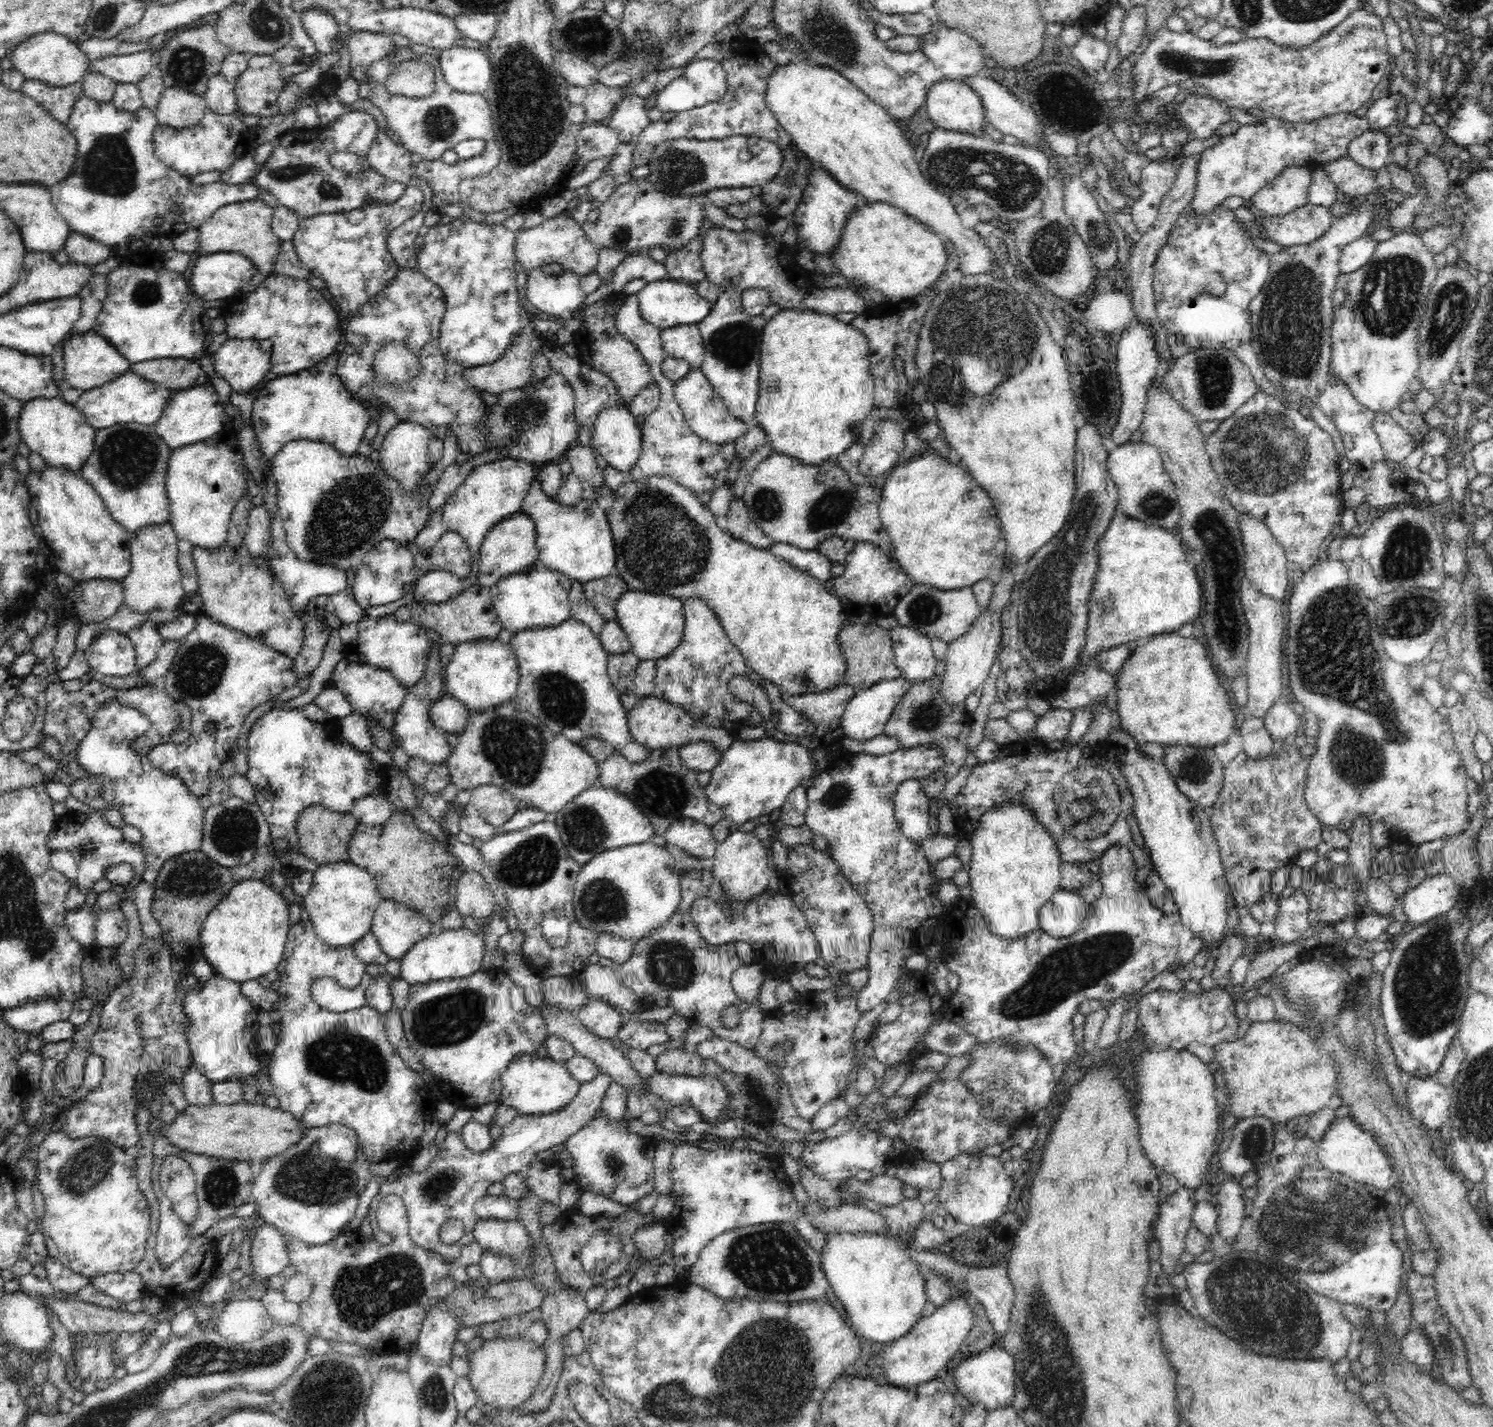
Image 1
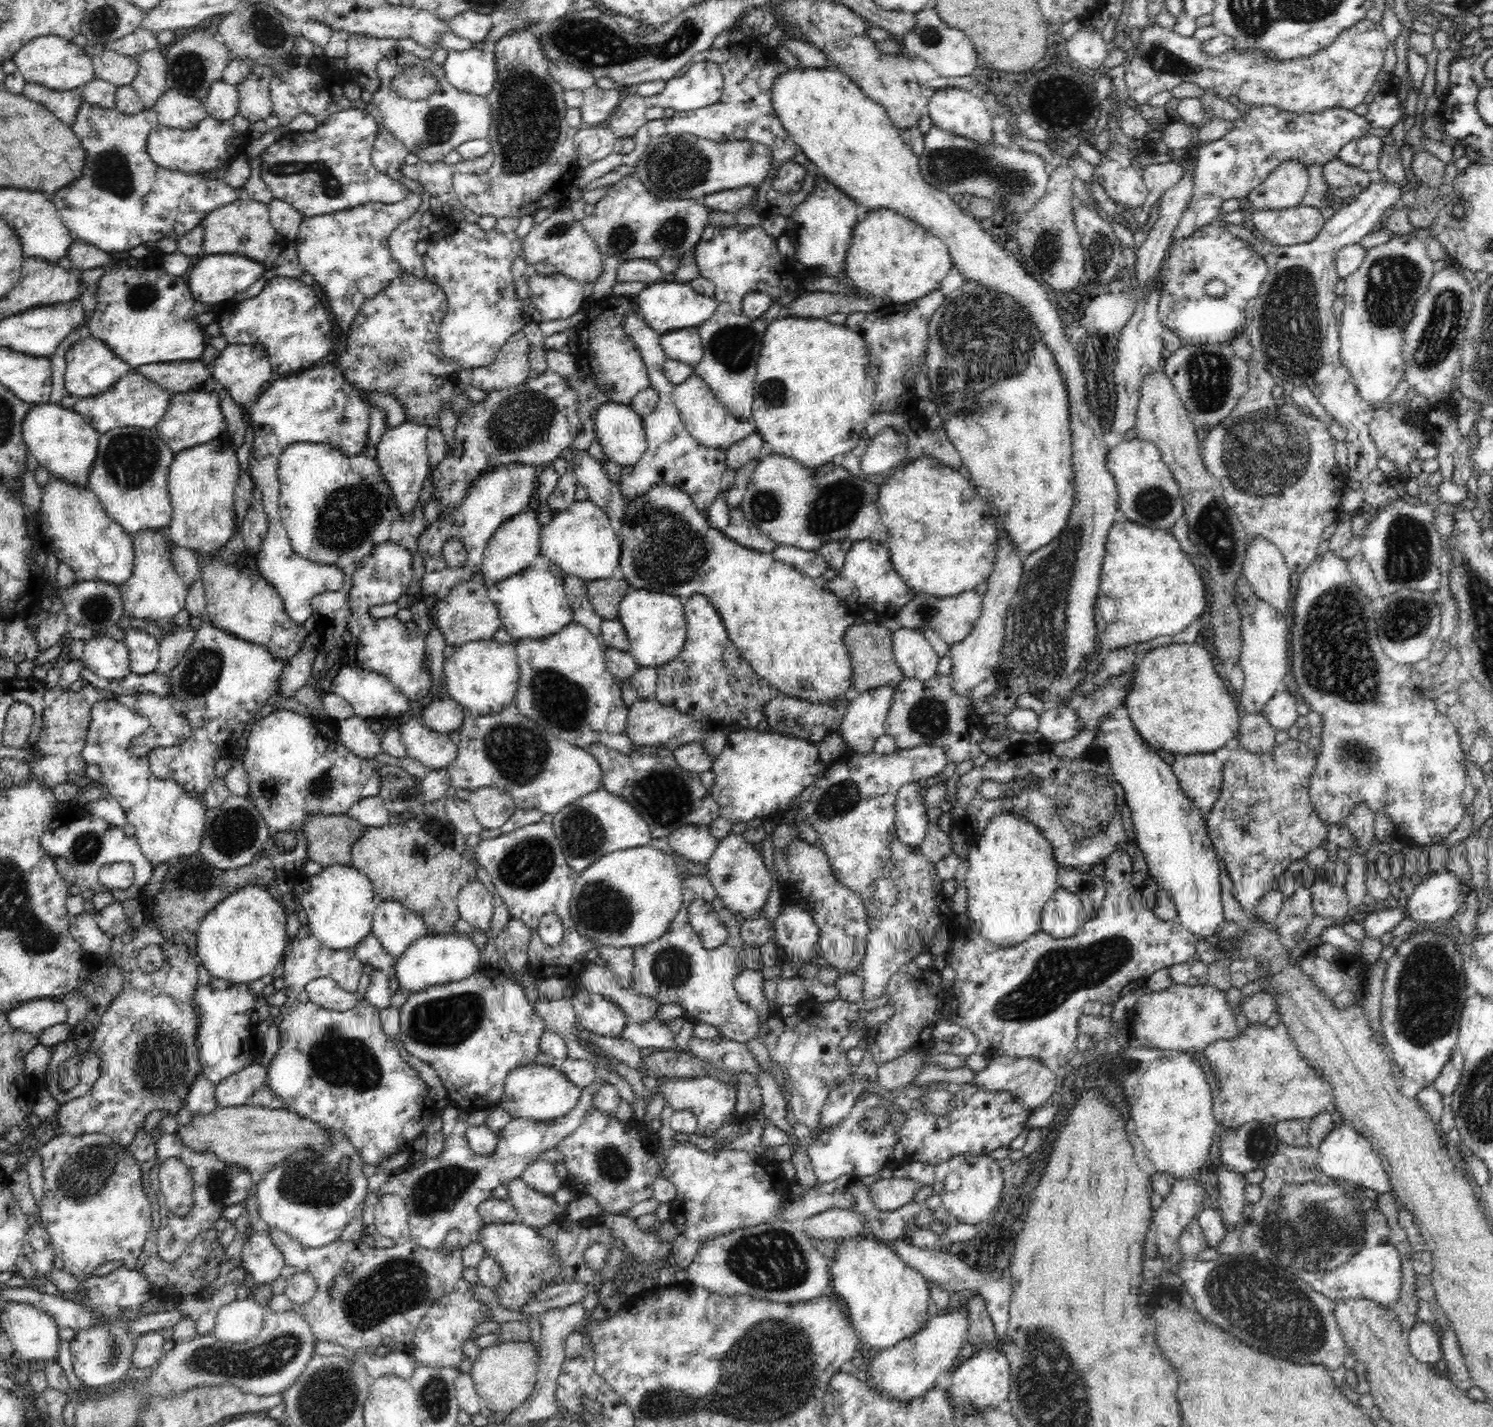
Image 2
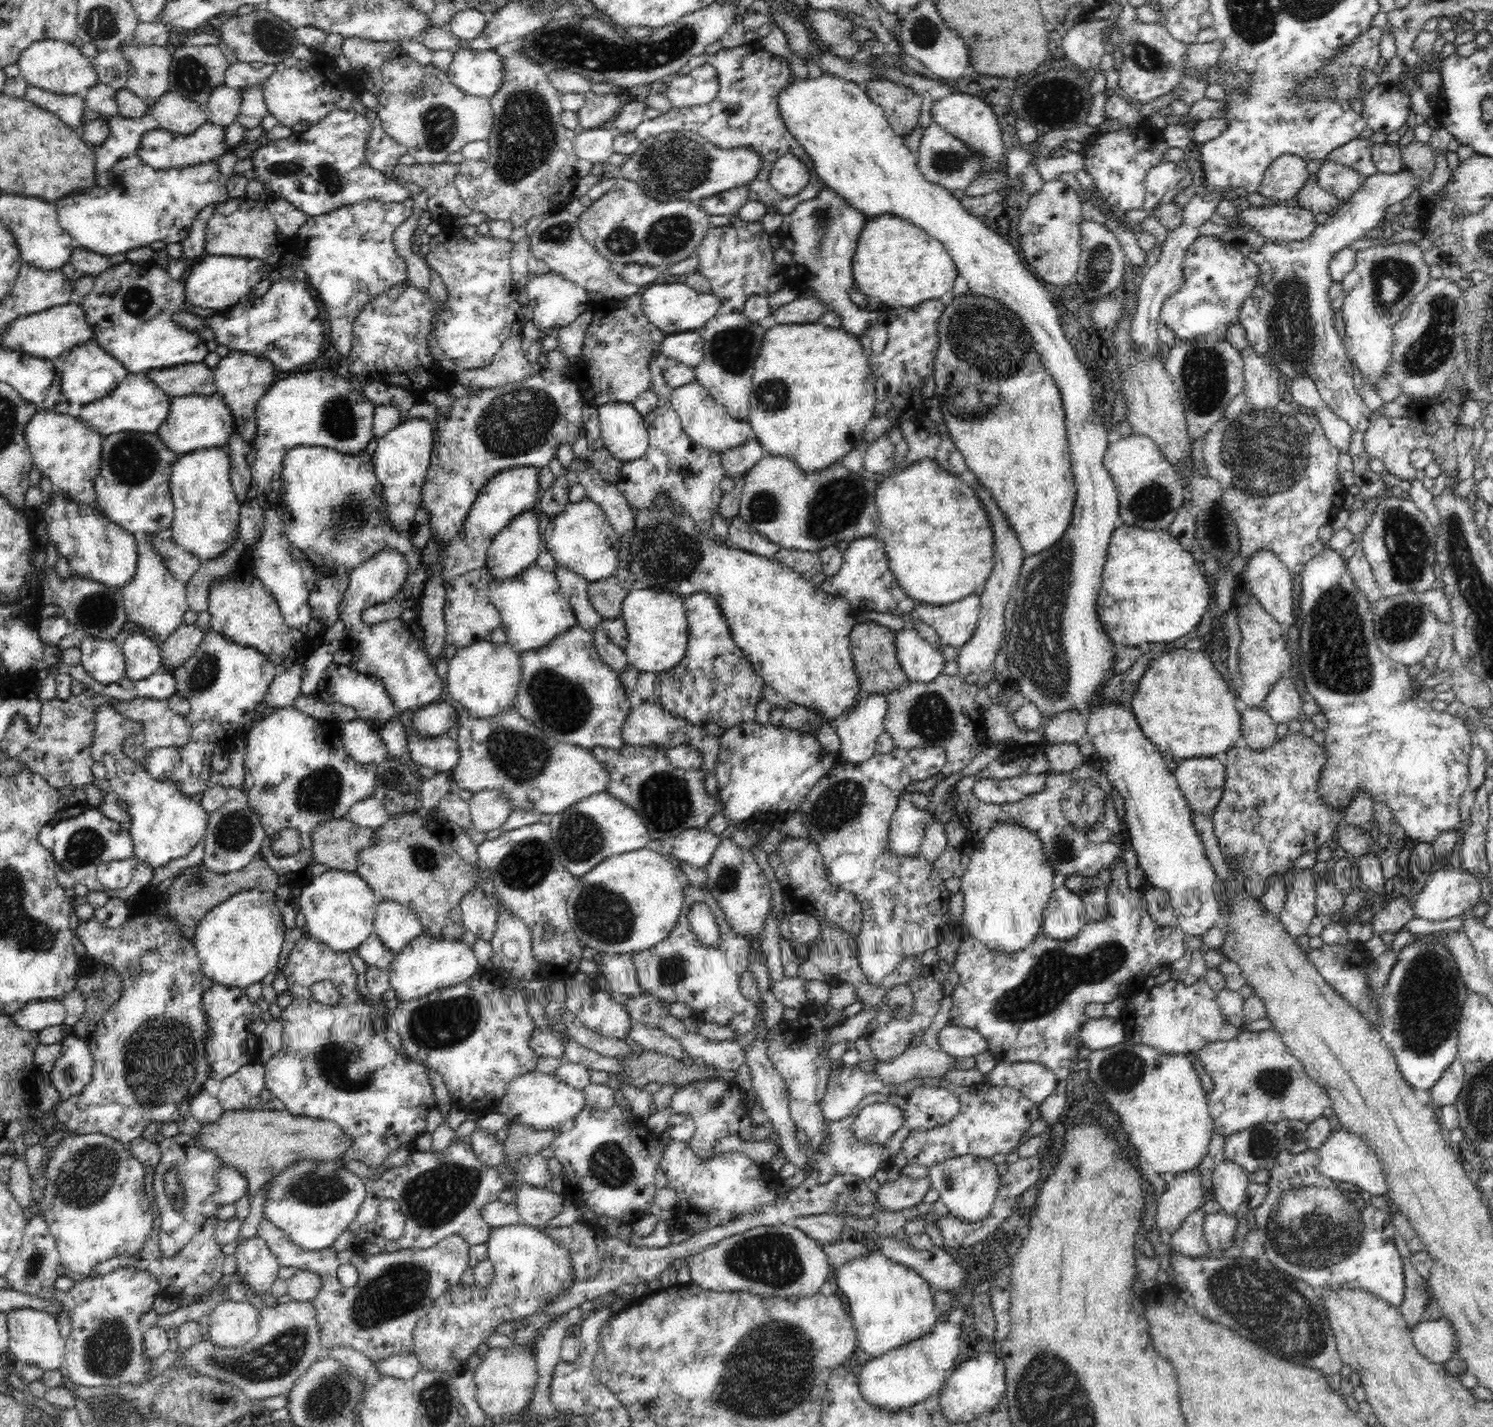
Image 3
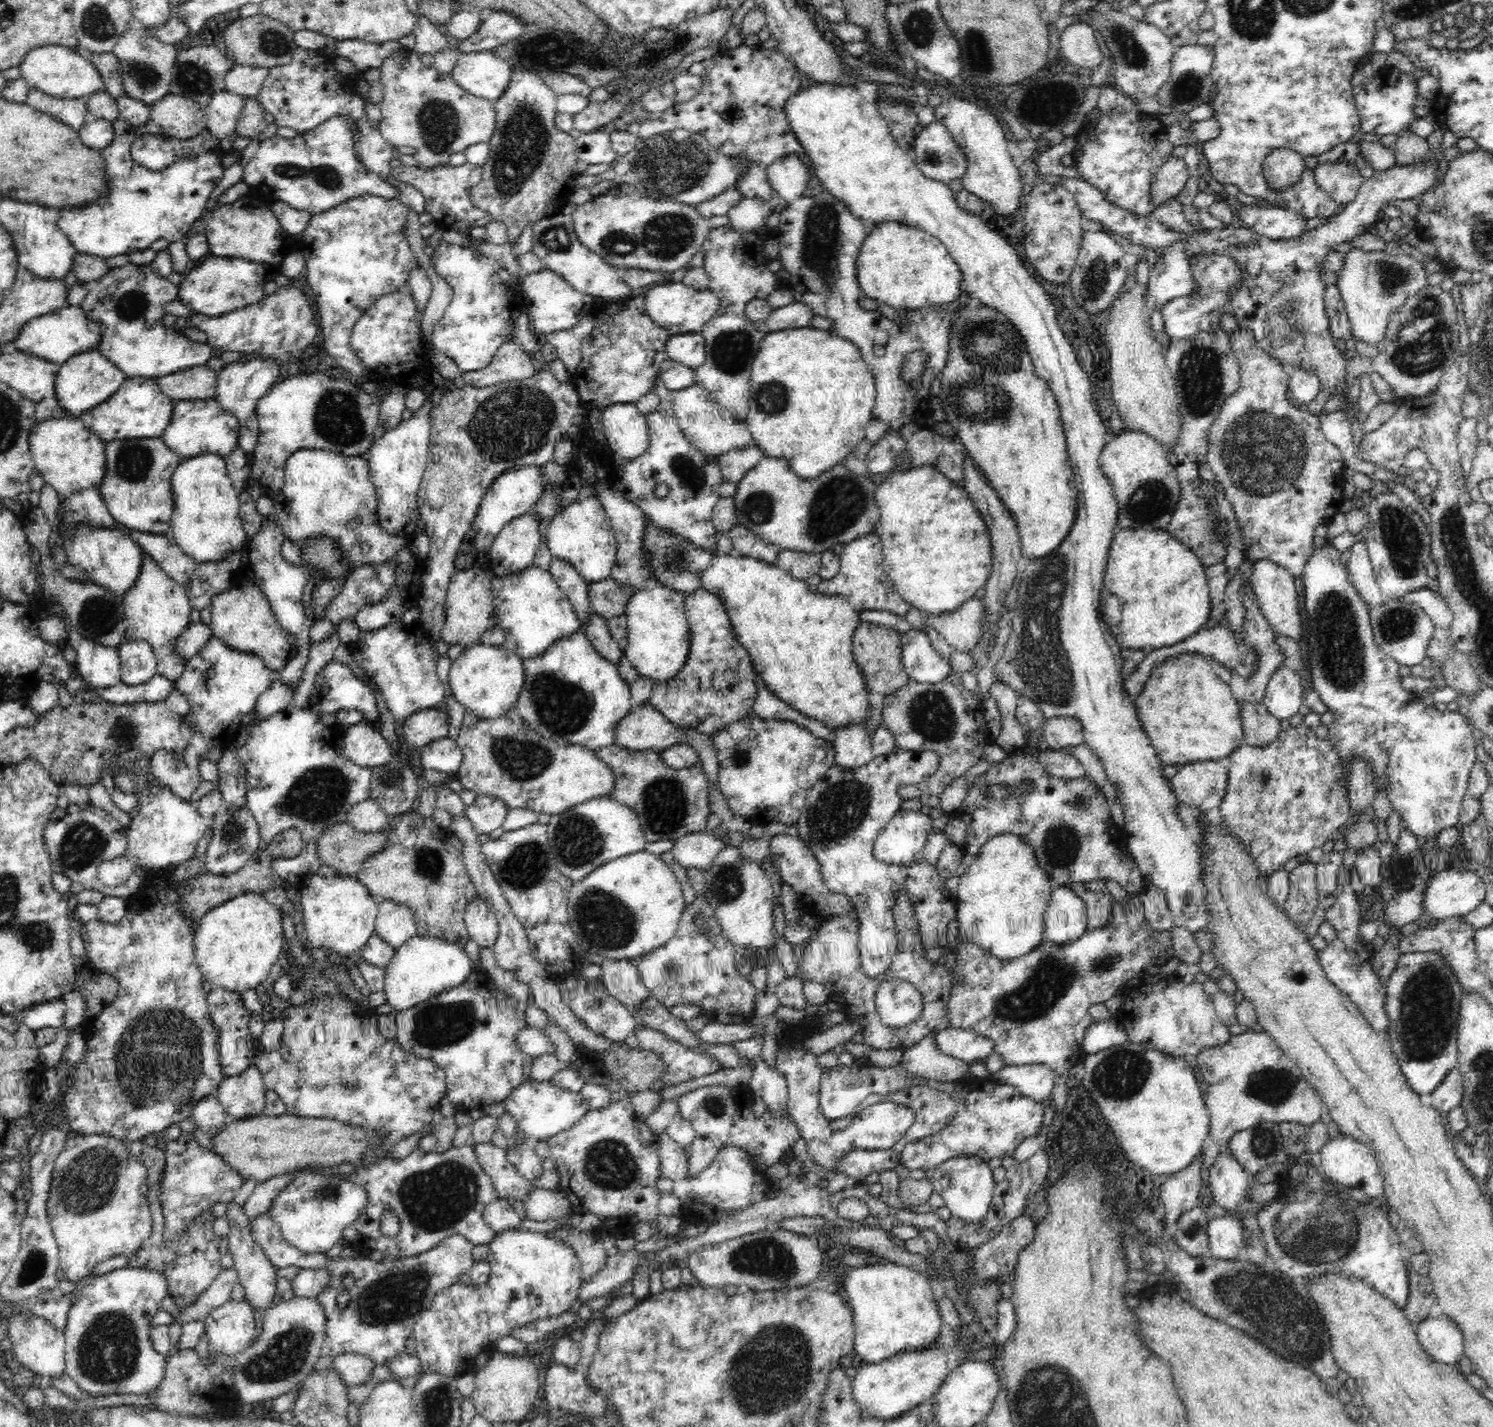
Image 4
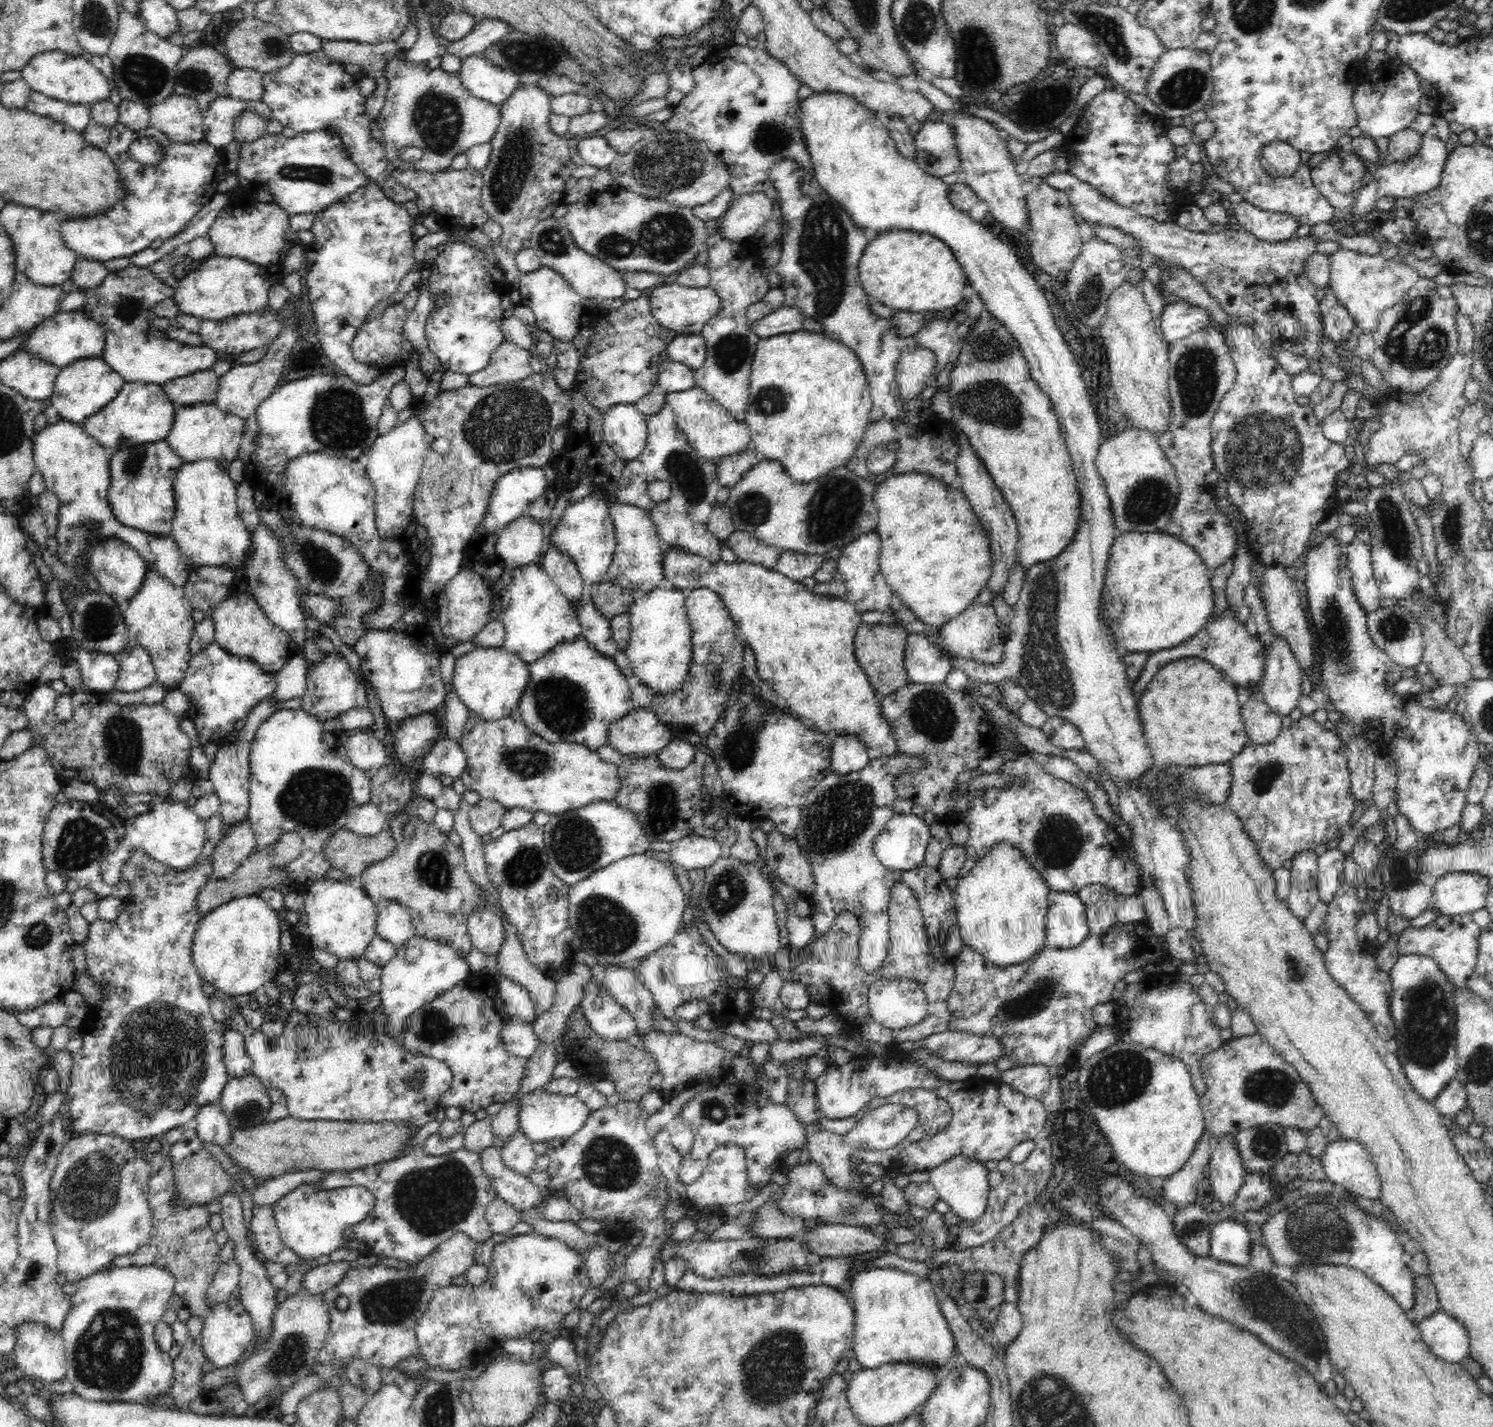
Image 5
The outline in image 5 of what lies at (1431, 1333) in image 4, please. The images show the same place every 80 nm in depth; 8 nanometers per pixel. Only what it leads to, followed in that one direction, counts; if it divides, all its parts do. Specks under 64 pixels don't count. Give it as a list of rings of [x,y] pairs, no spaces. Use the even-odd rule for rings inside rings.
[[[1436,1312],[1418,1323],[1422,1342],[1439,1360],[1460,1363],[1469,1356],[1470,1343],[1462,1322],[1444,1312]]]

